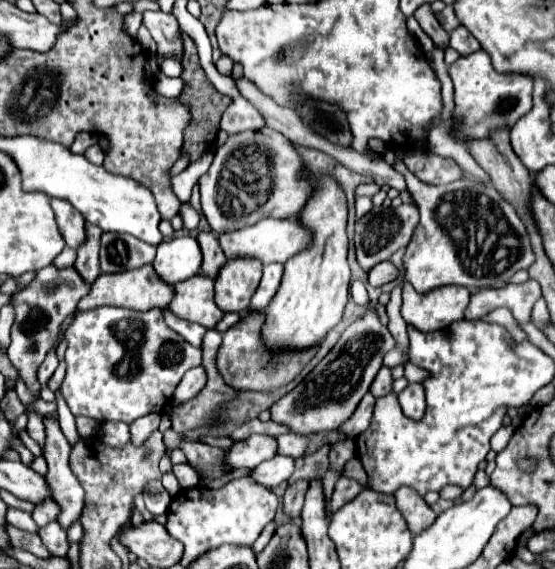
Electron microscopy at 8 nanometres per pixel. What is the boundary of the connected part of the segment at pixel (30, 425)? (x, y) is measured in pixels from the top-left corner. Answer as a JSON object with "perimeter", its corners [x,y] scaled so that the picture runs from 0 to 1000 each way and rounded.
{"perimeter":[[[45,719],[52,740],[49,740],[49,761],[56,764],[56,772],[63,772],[74,786],[74,793],[81,789],[81,743],[77,743],[77,729],[63,726],[59,719]]]}

